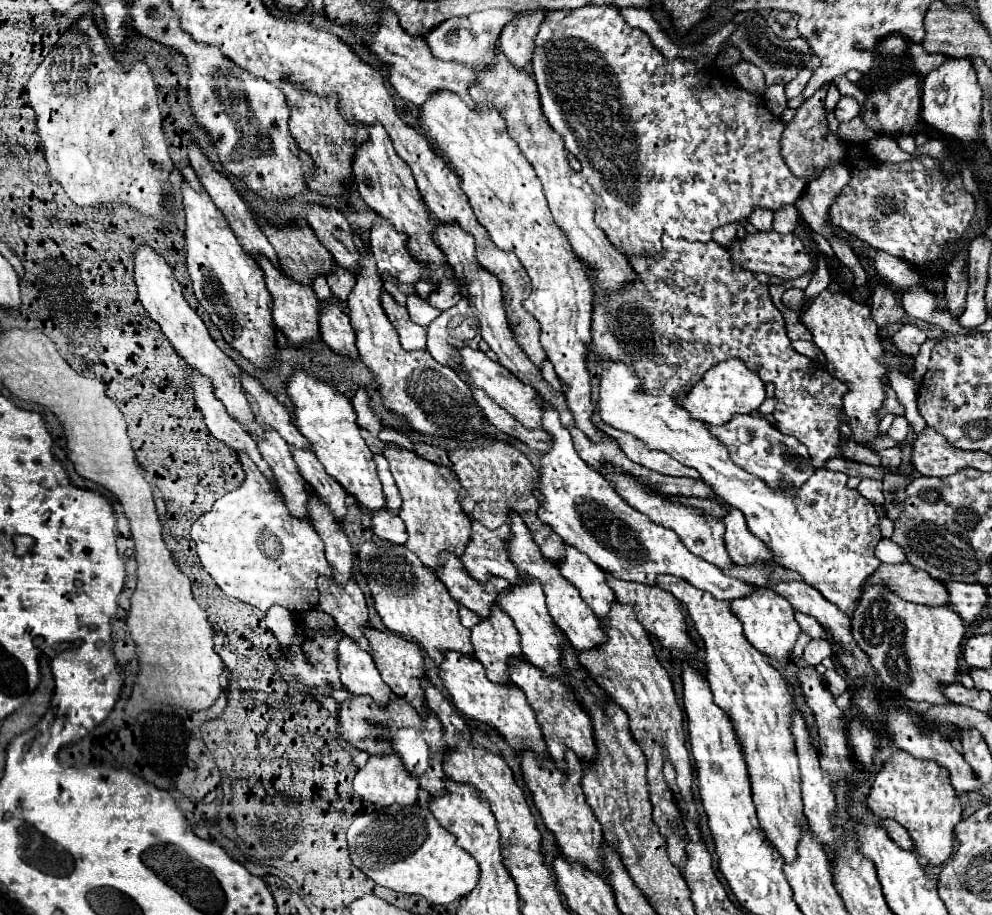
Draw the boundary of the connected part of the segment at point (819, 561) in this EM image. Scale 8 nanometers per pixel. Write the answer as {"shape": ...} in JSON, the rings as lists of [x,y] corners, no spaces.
{"shape":[[[600,359],[598,365],[602,367],[598,415],[606,425],[634,435],[648,449],[664,451],[682,465],[694,467],[722,501],[744,513],[748,529],[772,549],[778,565],[800,573],[808,585],[816,587],[842,613],[852,615],[864,581],[880,565],[874,547],[882,535],[874,505],[846,485],[848,477],[844,473],[816,469],[798,495],[774,491],[734,465],[724,445],[708,433],[702,421],[692,419],[684,407],[676,405],[674,397],[648,393],[632,365],[614,359]]]}

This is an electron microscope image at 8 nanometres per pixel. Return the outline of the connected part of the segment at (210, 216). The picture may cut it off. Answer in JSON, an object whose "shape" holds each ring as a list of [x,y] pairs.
{"shape":[[[186,179],[182,181],[182,207],[186,215],[186,265],[192,277],[196,299],[236,351],[240,351],[256,367],[268,367],[272,361],[276,361],[274,321],[270,315],[270,291],[266,289],[262,269],[254,257],[242,249],[222,211],[212,203],[210,195],[206,191],[196,191]]]}

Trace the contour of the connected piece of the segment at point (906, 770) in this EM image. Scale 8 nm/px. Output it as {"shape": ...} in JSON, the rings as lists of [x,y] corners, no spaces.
{"shape":[[[906,751],[892,755],[874,777],[868,807],[876,817],[896,819],[906,827],[914,841],[914,851],[928,859],[928,863],[940,865],[950,857],[954,827],[962,821],[962,807],[950,783],[948,769],[936,761],[920,761]]]}

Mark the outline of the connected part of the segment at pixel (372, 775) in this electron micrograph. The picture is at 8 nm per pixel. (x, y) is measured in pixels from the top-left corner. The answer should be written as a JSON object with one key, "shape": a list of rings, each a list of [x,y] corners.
{"shape":[[[396,755],[370,757],[366,765],[356,771],[354,791],[364,801],[381,807],[394,803],[411,806],[418,799],[418,779],[400,767],[400,757]]]}

